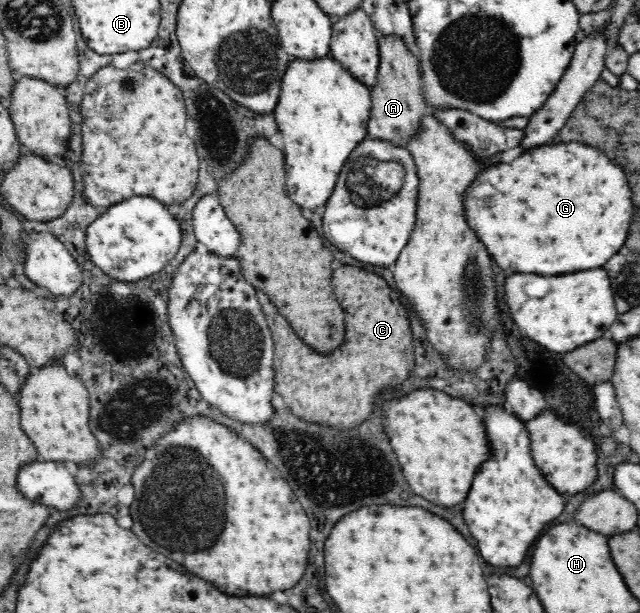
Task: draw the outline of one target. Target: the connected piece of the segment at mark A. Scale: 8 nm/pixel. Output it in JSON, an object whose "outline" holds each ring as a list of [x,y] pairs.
{"outline":[[[396,35],[391,37],[378,37],[380,64],[377,75],[377,83],[375,87],[370,89],[372,101],[371,115],[368,121],[368,137],[392,143],[397,147],[407,148],[407,143],[419,133],[421,129],[421,119],[426,114],[430,113],[431,108],[428,107],[425,101],[425,96],[422,91],[422,72],[416,66],[413,54],[405,47],[403,40]]]}

